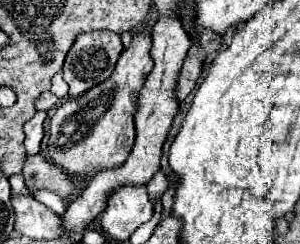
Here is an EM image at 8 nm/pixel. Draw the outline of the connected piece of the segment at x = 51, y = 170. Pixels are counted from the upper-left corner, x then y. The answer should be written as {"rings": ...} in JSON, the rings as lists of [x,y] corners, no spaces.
{"rings":[[[43,153],[25,157],[23,177],[25,177],[25,185],[27,185],[27,189],[31,193],[47,189],[47,191],[57,193],[61,199],[69,199],[77,191],[77,185],[73,181],[73,177],[63,173],[53,163],[49,163],[43,157]]]}

